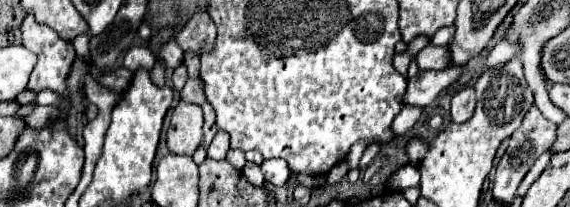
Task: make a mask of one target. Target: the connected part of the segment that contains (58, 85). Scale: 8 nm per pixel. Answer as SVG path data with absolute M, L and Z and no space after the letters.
M26 16L20 28L22 28L22 44L24 44L30 52L34 52L34 54L38 56L38 64L36 64L36 68L34 68L32 74L30 74L28 88L32 88L32 90L36 90L36 92L40 92L40 90L44 90L44 88L50 88L50 90L58 92L60 96L64 96L64 98L68 100L70 94L68 94L68 90L66 90L66 76L68 76L70 66L72 66L72 60L74 60L74 56L76 56L74 46L72 46L70 42L62 40L56 30L52 30L52 28L48 28L48 26L36 24L32 16Z

